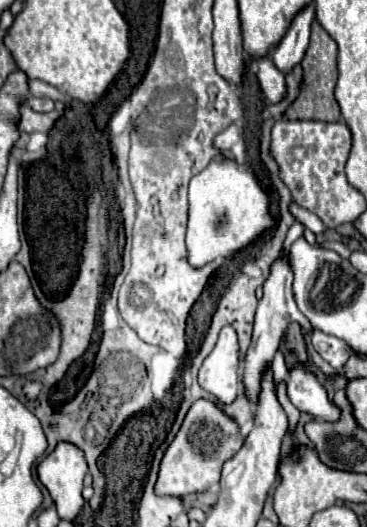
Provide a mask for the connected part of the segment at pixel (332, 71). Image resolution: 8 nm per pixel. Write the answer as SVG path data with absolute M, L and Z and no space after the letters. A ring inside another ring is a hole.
M318 21L312 23L312 37L310 37L310 47L302 59L304 67L304 83L298 99L288 107L284 119L320 119L320 121L338 121L340 119L340 107L334 99L334 87L338 79L338 69L336 69L336 43L334 39L320 27Z

